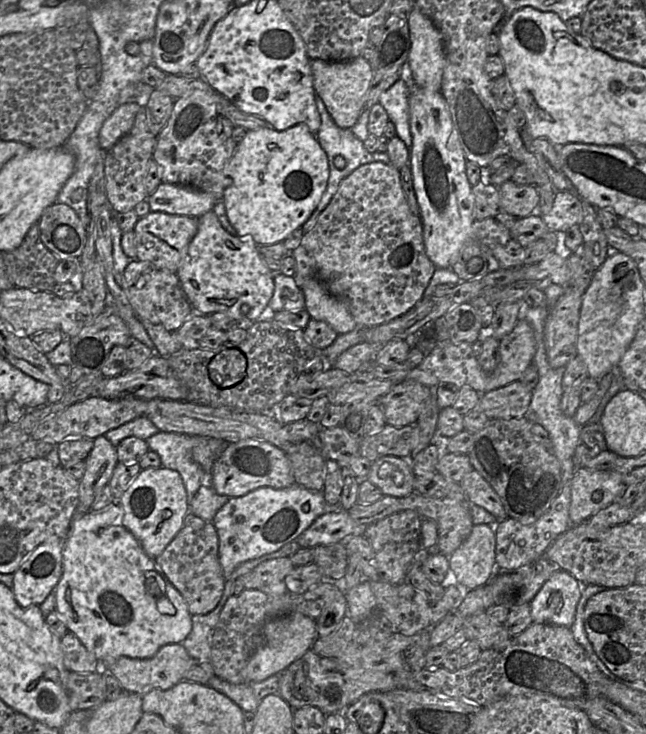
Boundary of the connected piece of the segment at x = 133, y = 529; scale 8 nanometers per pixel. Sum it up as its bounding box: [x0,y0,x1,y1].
[119,467,189,559]

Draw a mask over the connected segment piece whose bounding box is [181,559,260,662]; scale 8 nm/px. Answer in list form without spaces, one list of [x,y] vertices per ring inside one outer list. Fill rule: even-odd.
[[[260,559],[245,564],[241,563],[237,566],[230,577],[225,579],[223,594],[216,608],[205,615],[192,615],[191,632],[181,645],[193,659],[201,662],[210,662],[213,632],[227,599],[233,594],[235,580],[252,571],[259,564]]]

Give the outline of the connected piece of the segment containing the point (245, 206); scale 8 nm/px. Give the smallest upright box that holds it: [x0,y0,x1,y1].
[222,124,329,246]

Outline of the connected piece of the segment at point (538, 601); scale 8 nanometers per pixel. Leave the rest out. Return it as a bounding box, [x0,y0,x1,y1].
[530,569,582,627]

